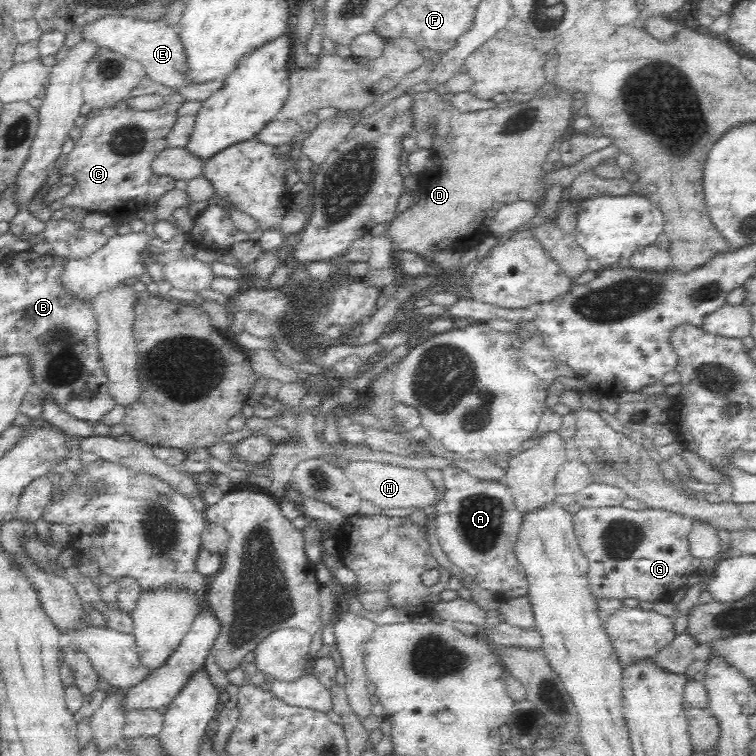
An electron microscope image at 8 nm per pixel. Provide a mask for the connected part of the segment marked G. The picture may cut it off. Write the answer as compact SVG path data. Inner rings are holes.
M620 505L607 508L586 508L572 517L574 535L583 555L587 558L587 579L596 598L635 598L640 601L658 602L670 597L678 588L686 585L688 576L695 568L688 536L693 526L689 517L670 513L661 509L627 510Z

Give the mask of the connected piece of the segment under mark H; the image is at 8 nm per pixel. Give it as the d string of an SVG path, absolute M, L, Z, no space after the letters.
M352 461L344 470L352 488L362 500L372 502L378 509L400 509L425 512L436 507L444 499L445 492L440 492L434 482L422 470L403 468L394 464L371 461Z

